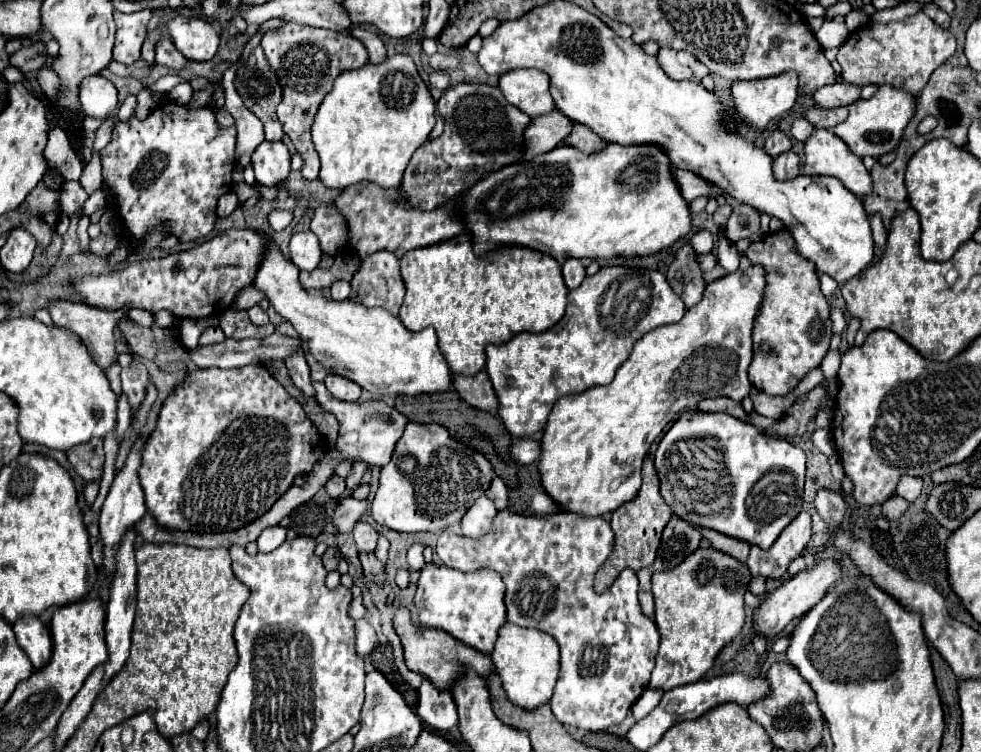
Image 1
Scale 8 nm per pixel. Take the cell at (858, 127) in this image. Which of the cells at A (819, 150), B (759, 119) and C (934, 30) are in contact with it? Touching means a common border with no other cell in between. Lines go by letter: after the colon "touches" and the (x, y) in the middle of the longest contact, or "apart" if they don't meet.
A: touches (846, 144)
B: apart
C: touches (899, 87)

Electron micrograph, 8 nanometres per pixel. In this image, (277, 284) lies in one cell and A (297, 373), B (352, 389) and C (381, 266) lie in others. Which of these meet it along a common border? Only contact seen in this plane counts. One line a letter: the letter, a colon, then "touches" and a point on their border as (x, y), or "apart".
A: touches (307, 364)
B: touches (345, 379)
C: touches (373, 306)

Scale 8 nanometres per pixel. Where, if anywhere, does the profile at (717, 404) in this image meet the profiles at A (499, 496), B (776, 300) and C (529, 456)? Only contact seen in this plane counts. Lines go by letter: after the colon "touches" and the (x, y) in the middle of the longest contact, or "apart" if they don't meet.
A: apart
B: apart
C: apart

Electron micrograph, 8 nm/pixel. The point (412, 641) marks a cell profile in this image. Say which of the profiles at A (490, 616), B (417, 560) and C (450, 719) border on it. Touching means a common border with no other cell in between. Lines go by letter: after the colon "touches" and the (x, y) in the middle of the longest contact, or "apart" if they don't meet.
A: touches (455, 638)
B: apart
C: touches (434, 685)

